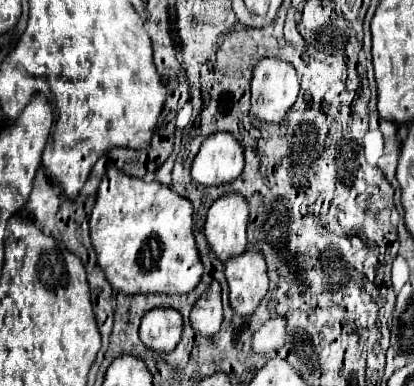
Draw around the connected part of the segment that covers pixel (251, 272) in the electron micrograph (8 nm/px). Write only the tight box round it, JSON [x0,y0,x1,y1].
[226,252,268,316]

